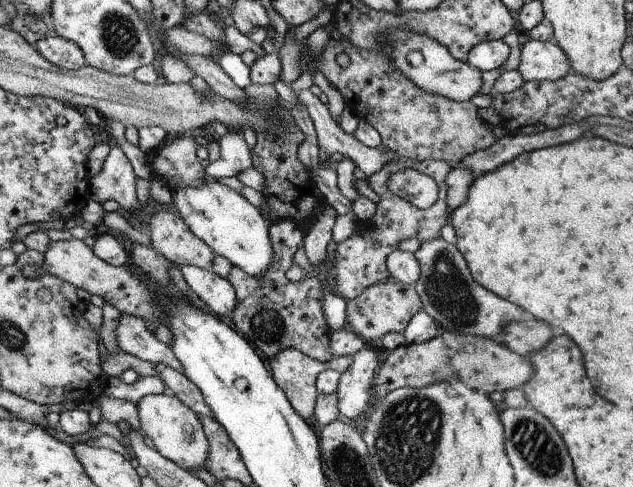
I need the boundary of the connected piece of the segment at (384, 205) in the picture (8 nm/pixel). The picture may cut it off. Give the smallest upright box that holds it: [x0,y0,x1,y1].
[328,156,452,300]

